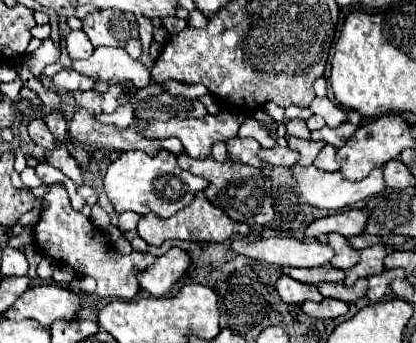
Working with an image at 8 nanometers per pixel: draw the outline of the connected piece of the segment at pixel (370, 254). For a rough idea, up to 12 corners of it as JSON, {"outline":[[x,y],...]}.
{"outline":[[374,244],[360,252],[360,262],[346,272],[350,286],[362,276],[384,272],[386,246]]}

